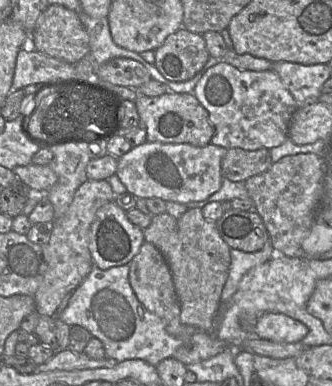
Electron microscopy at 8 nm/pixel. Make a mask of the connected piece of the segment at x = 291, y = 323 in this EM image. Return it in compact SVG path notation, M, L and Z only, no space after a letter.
M267 312L257 319L254 333L274 342L295 343L307 335L308 327L285 314Z

